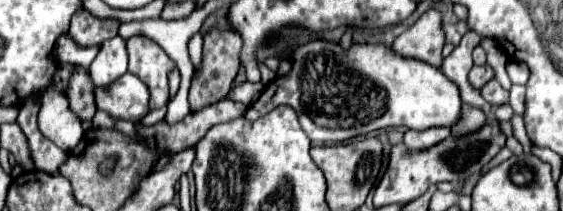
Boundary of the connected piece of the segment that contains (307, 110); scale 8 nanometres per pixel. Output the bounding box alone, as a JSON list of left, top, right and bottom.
[246,39,462,143]

